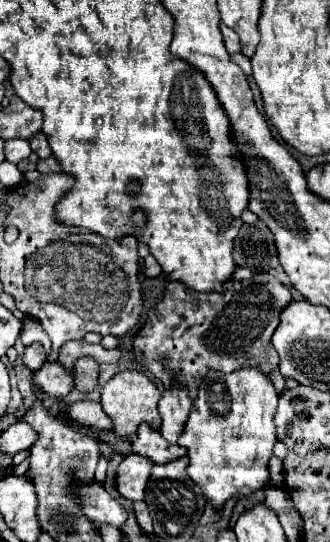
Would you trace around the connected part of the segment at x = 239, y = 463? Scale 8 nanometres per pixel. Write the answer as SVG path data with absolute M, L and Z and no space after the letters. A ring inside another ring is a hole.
M244 368L232 374L212 370L200 384L178 446L188 450L186 474L202 488L216 512L230 498L248 498L268 484L268 460L276 444L276 406L276 390L258 368Z

